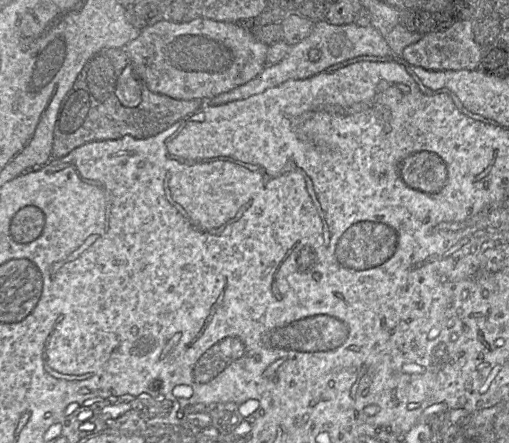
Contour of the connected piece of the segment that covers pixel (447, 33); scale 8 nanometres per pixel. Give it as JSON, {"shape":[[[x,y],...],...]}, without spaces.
{"shape":[[[455,20],[443,31],[433,31],[425,34],[422,38],[407,46],[401,57],[410,65],[425,70],[475,70],[477,69],[482,52],[480,46],[473,36],[473,21]]]}

